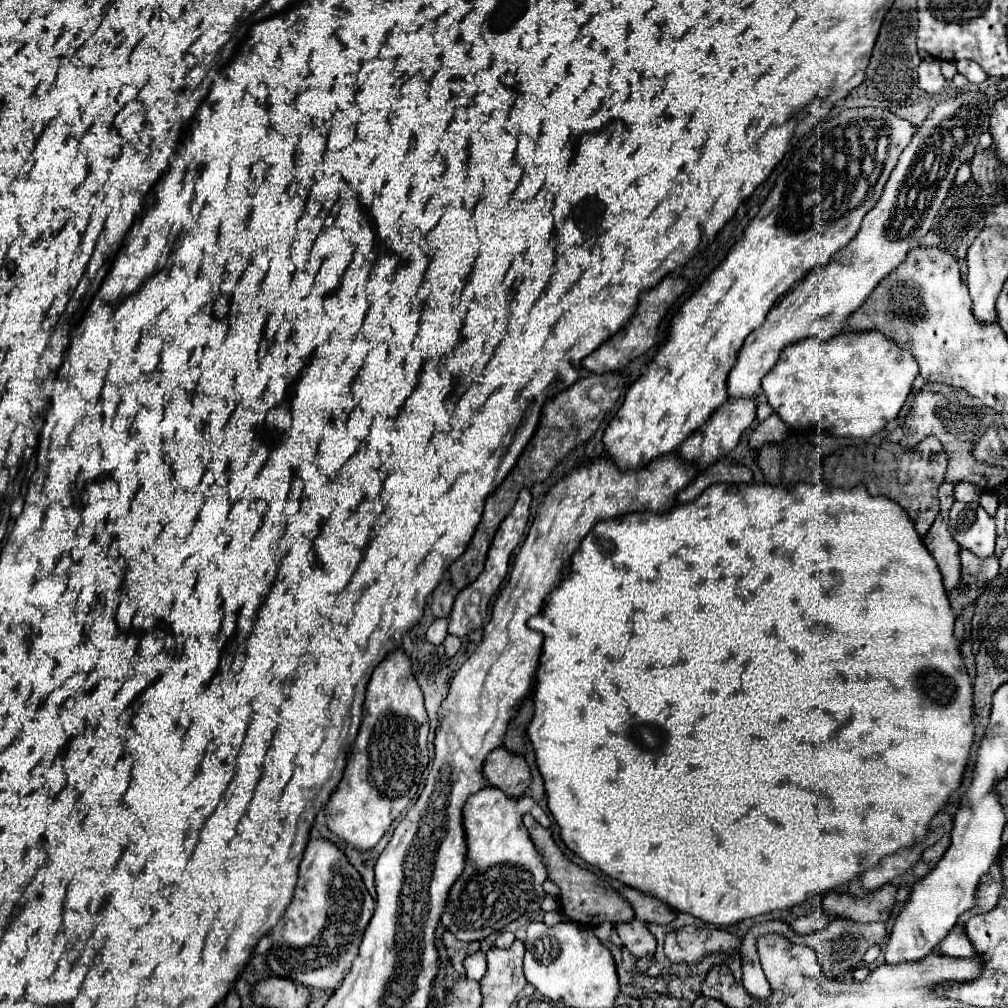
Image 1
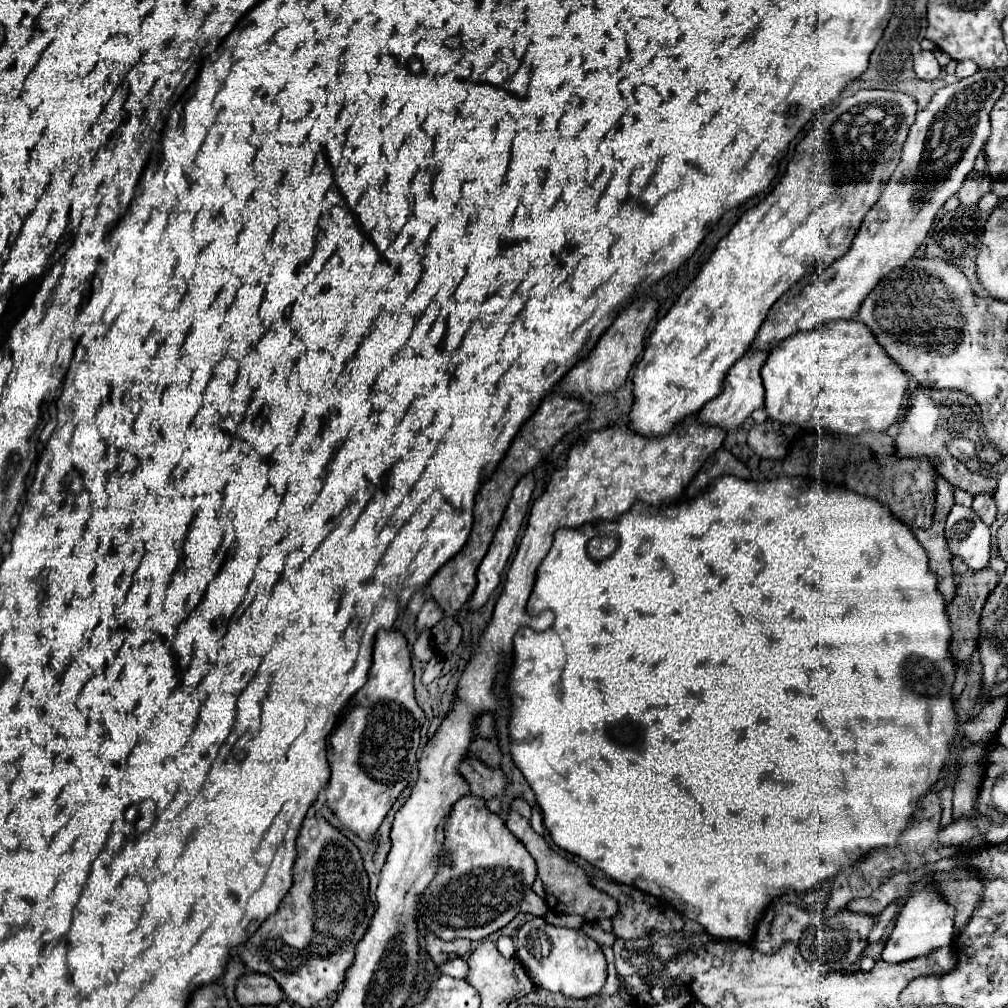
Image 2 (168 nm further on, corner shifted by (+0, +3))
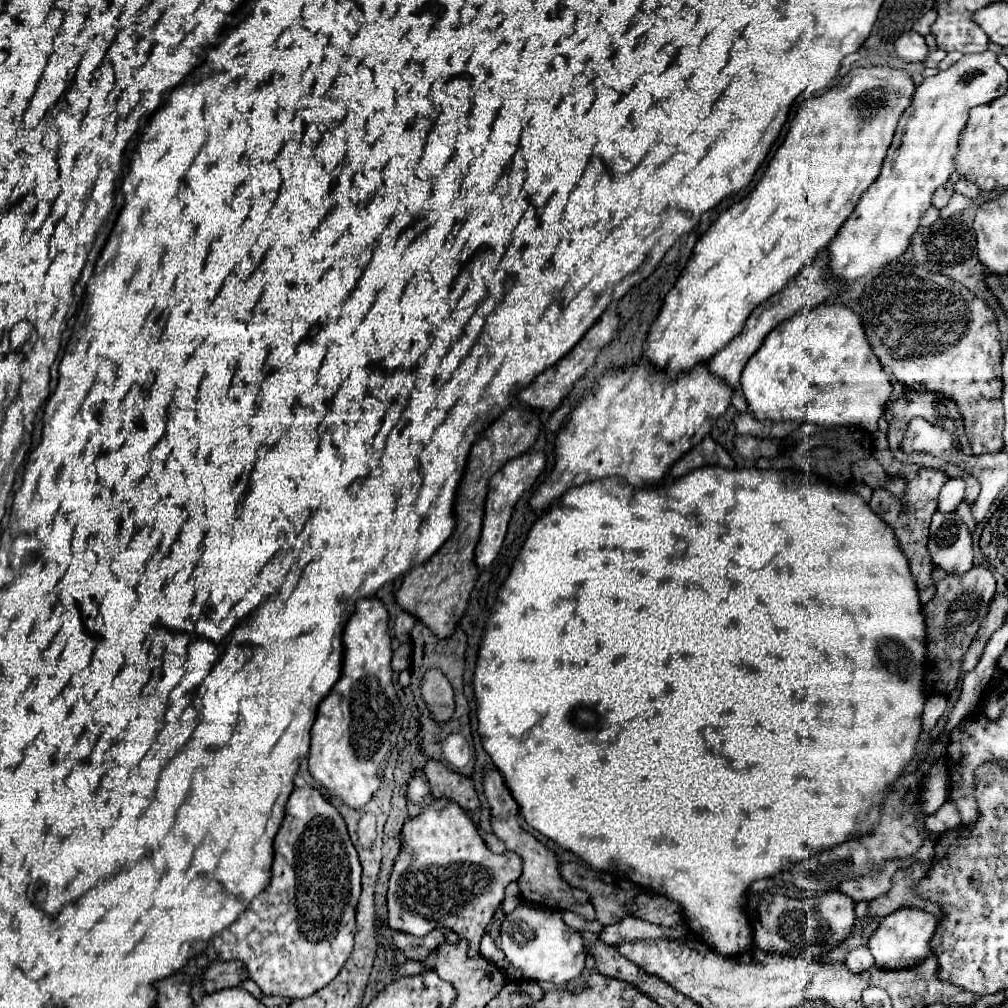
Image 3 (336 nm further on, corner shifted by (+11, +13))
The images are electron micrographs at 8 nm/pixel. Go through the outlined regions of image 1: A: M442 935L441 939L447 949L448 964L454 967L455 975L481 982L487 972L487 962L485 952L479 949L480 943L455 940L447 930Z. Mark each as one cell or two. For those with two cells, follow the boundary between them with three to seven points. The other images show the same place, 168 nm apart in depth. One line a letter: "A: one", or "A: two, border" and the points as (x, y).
A: two, border (479, 950), (472, 952), (462, 961), (464, 975)

